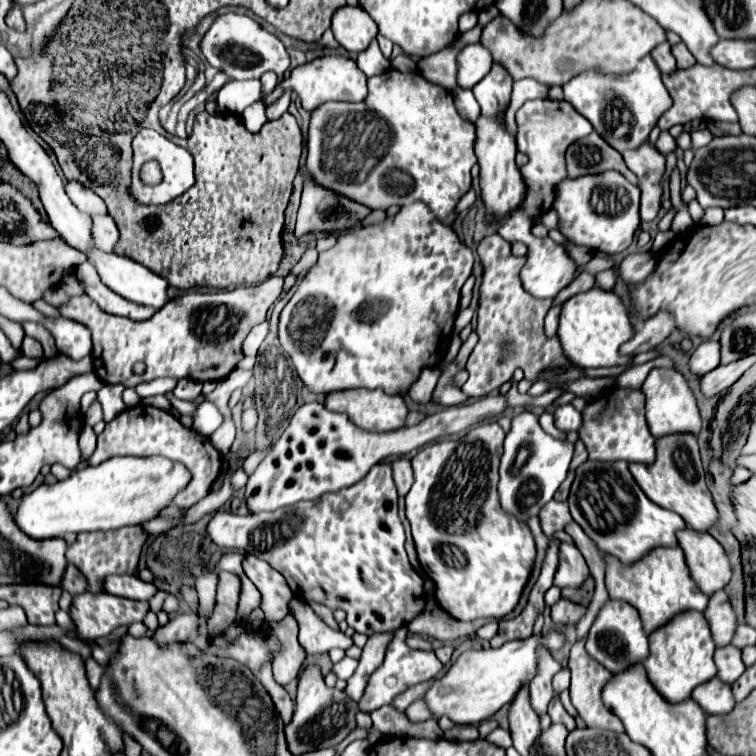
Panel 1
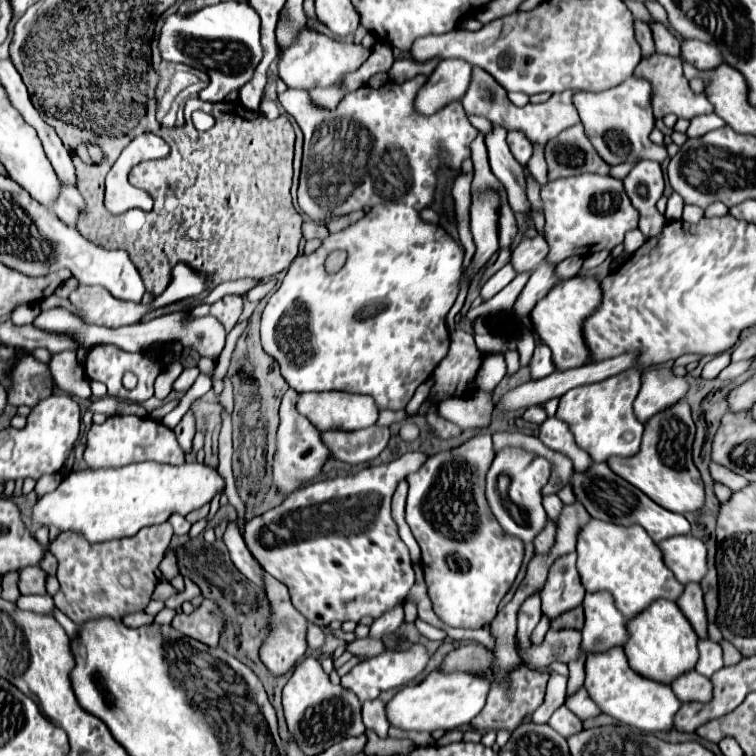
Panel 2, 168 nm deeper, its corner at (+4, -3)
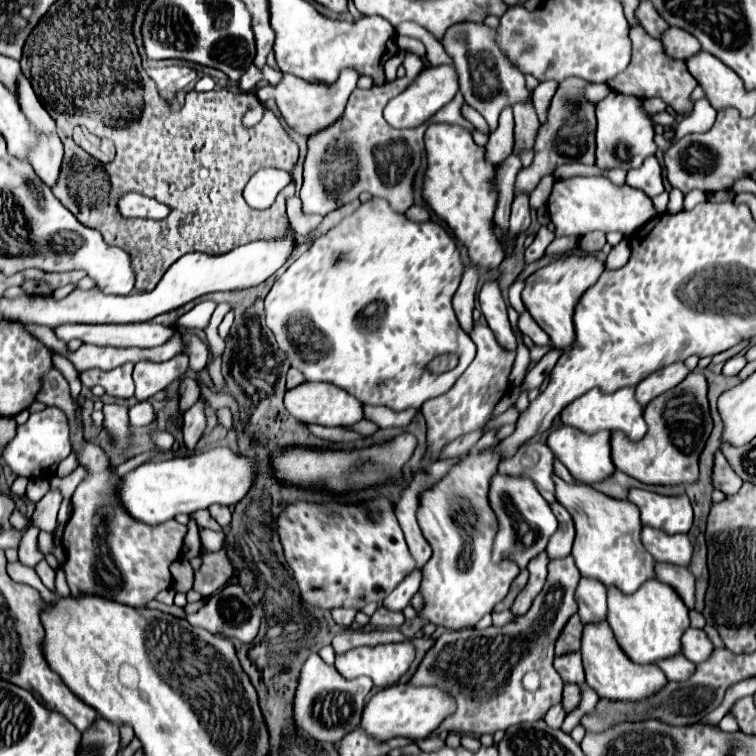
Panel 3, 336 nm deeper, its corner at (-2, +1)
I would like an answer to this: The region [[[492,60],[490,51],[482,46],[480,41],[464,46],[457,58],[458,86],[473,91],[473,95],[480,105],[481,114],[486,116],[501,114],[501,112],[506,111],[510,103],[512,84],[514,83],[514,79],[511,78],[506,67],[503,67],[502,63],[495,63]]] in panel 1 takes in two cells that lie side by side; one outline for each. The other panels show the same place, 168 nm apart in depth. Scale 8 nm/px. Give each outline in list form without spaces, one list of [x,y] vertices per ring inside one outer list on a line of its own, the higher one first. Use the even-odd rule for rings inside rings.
[[[480,41],[464,46],[457,58],[459,88],[472,90],[490,72],[492,60],[490,51]]]
[[[493,62],[490,72],[471,90],[480,105],[481,114],[491,116],[506,111],[513,83],[514,79],[506,67],[503,67],[502,63]]]

